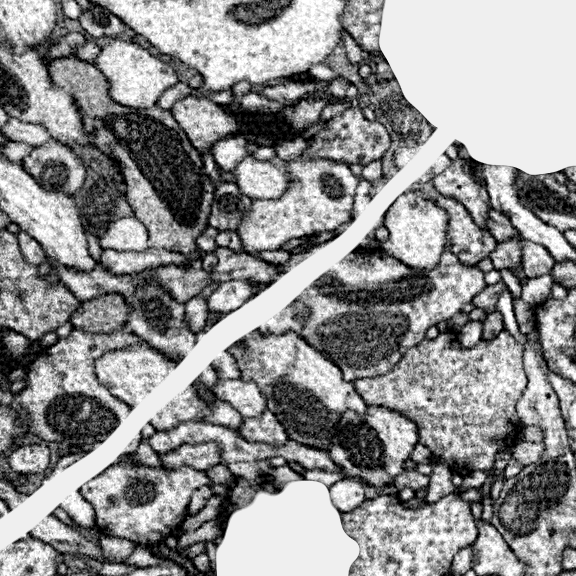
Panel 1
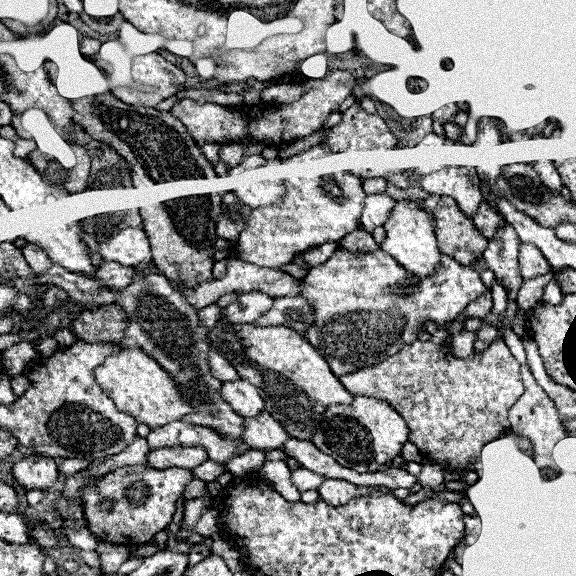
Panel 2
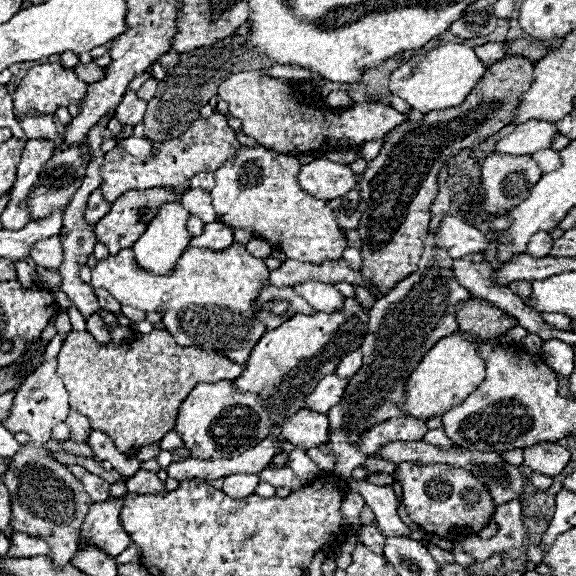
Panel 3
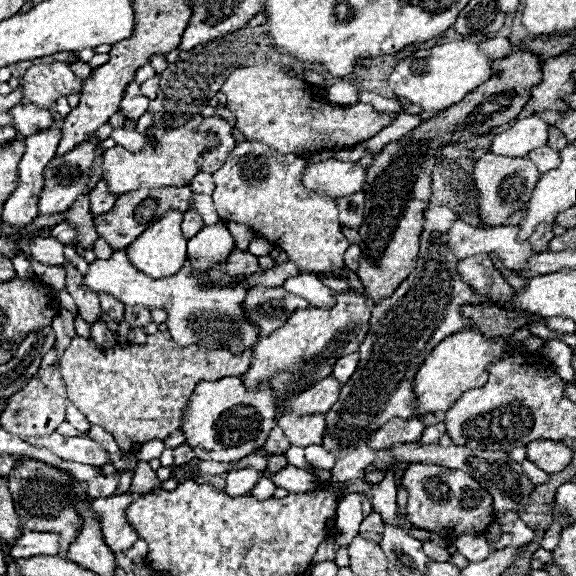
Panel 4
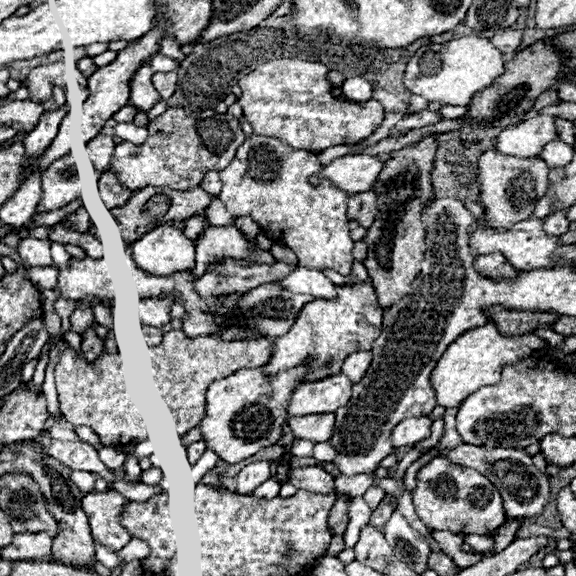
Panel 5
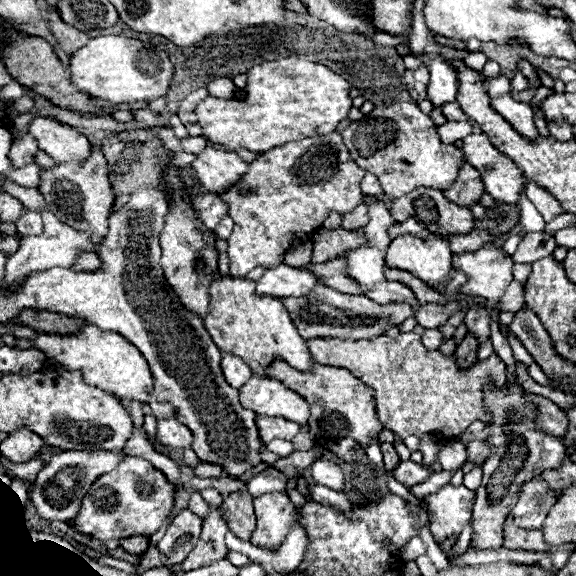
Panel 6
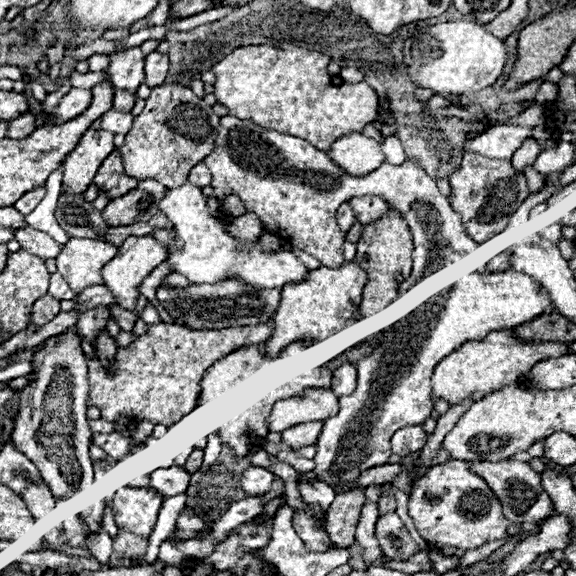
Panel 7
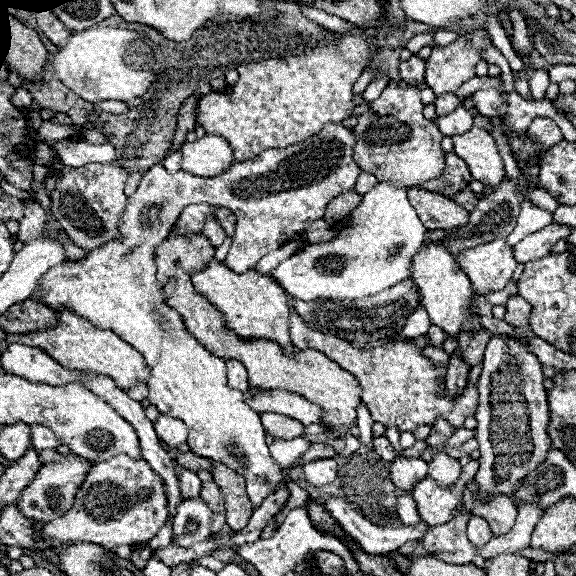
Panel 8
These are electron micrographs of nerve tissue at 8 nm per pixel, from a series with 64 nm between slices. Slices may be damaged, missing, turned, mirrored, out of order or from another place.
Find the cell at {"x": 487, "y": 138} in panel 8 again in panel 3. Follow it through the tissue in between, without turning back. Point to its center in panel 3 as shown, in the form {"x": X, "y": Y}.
{"x": 63, "y": 175}

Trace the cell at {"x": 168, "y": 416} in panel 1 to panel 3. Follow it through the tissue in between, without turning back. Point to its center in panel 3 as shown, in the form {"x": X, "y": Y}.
{"x": 440, "y": 382}

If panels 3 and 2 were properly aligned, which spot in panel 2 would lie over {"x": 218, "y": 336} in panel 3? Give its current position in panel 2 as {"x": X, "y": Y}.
{"x": 359, "y": 344}

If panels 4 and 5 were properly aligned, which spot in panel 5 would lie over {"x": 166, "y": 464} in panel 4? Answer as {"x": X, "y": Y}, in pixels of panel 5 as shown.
{"x": 153, "y": 467}

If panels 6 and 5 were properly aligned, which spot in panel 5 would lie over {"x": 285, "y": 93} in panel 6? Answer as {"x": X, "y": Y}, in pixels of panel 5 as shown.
{"x": 301, "y": 91}

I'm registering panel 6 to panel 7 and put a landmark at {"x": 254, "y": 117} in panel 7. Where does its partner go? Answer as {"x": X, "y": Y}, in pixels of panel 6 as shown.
{"x": 312, "y": 130}

